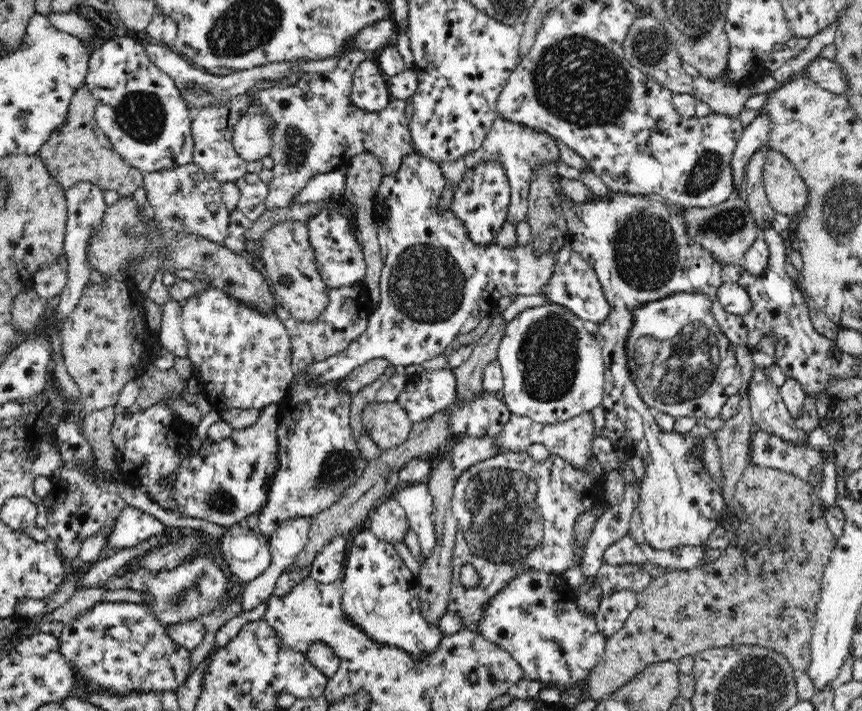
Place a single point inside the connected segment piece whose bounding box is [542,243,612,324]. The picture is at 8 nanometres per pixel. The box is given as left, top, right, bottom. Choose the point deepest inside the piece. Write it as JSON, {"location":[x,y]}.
{"location":[575,285]}

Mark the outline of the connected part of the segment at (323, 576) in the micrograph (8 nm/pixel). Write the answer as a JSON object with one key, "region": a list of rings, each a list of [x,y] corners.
{"region":[[[348,534],[334,538],[315,557],[310,568],[309,577],[314,578],[320,584],[332,584],[336,582],[345,570],[344,559],[347,556],[346,540]]]}

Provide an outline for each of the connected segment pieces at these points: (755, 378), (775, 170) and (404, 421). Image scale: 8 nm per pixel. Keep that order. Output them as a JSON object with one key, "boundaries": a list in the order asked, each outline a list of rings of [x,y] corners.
{"boundaries":[[[[754,365],[747,384],[747,397],[752,409],[752,422],[762,431],[772,432],[792,443],[803,443],[807,436],[794,426],[794,418],[784,404],[779,386],[770,379],[768,371]]],[[[769,150],[764,164],[764,186],[776,214],[790,217],[805,212],[812,192],[790,160],[774,150]]],[[[372,402],[362,414],[363,432],[368,431],[378,447],[392,449],[408,440],[414,430],[415,422],[408,411],[398,403]]]]}

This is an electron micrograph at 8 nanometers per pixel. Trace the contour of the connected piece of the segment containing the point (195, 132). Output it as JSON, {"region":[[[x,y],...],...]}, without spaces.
{"region":[[[300,69],[291,70],[288,74],[284,74],[284,78],[280,82],[273,82],[273,80],[258,80],[250,90],[236,96],[235,99],[229,100],[227,103],[214,103],[209,105],[202,105],[198,107],[198,114],[192,119],[192,136],[194,141],[193,162],[202,170],[214,175],[216,180],[220,182],[230,182],[244,176],[248,169],[248,162],[242,159],[242,156],[236,152],[234,143],[232,143],[233,130],[235,124],[239,121],[239,117],[251,105],[250,100],[256,94],[264,90],[271,90],[275,87],[294,87],[302,83],[305,72]]]}

